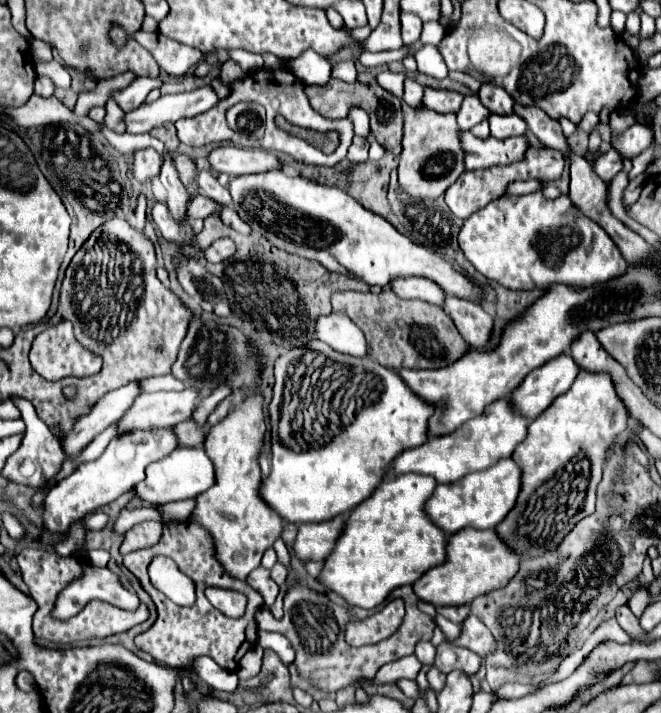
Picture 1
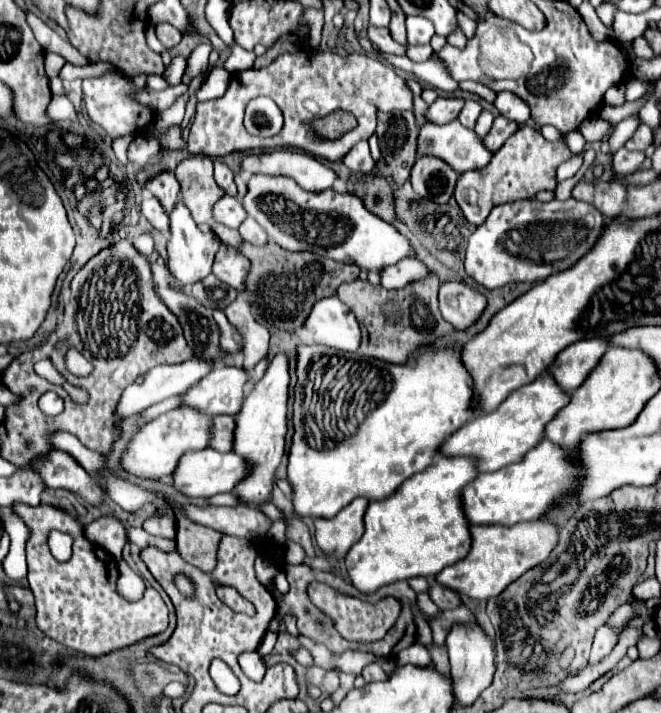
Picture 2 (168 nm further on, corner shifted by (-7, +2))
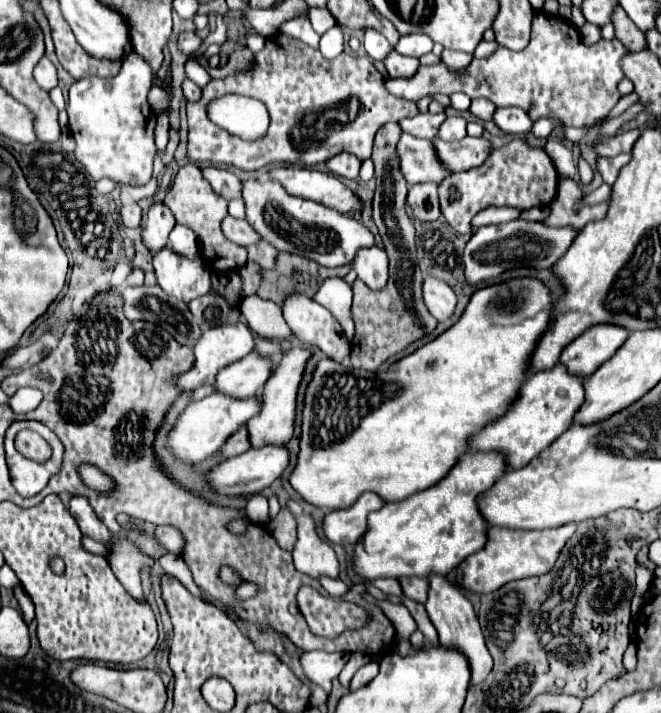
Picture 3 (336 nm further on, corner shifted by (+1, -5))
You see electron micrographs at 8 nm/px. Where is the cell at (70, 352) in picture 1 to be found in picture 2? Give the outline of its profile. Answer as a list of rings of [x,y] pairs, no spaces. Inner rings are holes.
[[[71,346],[71,348],[67,348],[67,352],[65,352],[65,366],[67,366],[67,370],[71,372],[71,374],[75,374],[75,376],[87,376],[87,374],[91,374],[93,370],[93,364],[75,348],[75,346]]]

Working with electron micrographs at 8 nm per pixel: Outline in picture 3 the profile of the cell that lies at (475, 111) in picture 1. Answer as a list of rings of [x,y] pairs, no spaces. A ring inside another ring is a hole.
[[[455,115],[455,117],[447,117],[443,121],[443,125],[439,127],[439,133],[437,137],[443,139],[443,141],[461,141],[467,133],[465,133],[465,119]]]

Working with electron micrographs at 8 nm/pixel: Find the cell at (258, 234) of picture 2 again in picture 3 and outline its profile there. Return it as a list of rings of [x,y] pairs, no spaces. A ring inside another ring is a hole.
[[[261,241],[259,245],[249,245],[247,251],[249,251],[249,259],[259,261],[263,269],[275,269],[275,257],[279,251],[271,243]]]

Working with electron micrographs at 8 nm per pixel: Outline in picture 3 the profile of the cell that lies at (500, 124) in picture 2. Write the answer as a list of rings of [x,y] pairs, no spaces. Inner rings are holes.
[[[435,137],[433,147],[435,147],[435,153],[437,153],[441,165],[449,173],[467,171],[475,165],[481,165],[487,159],[487,155],[491,153],[491,143],[483,137],[479,137],[479,139],[465,137],[459,143],[457,141],[447,143],[447,141],[441,141],[439,137]]]

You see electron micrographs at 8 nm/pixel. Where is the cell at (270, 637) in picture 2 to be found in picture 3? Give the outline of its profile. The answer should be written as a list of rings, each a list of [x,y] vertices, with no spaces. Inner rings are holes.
[[[309,651],[301,655],[301,665],[305,675],[321,685],[329,695],[331,681],[341,673],[345,663],[349,661],[349,653],[327,653],[327,651]]]

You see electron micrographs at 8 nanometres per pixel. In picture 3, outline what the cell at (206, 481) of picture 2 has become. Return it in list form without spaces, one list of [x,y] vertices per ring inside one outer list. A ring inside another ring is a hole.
[[[265,445],[261,449],[249,449],[243,455],[231,457],[225,463],[215,465],[209,473],[209,483],[211,483],[211,489],[225,493],[225,495],[237,495],[237,493],[253,495],[269,487],[275,479],[279,479],[287,465],[289,465],[287,445]]]

